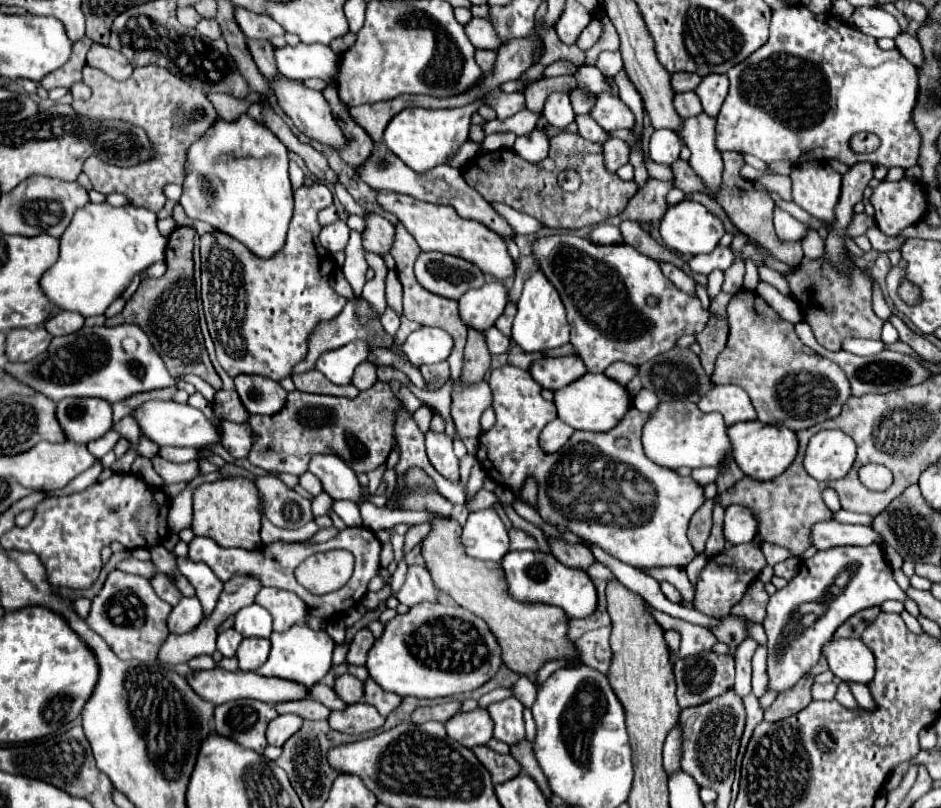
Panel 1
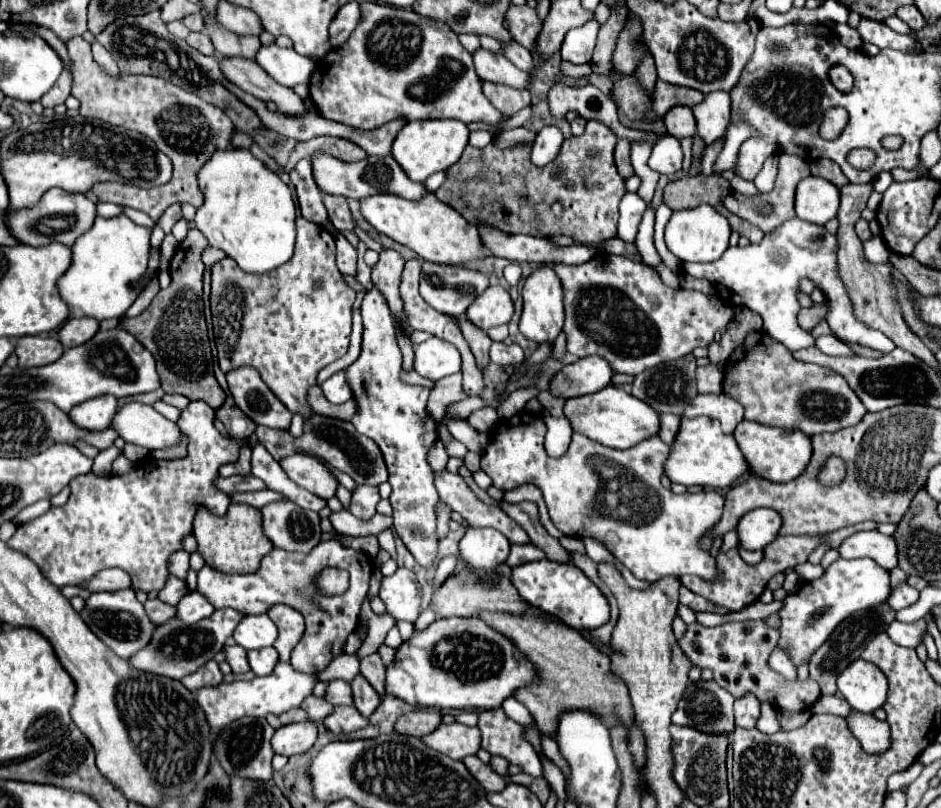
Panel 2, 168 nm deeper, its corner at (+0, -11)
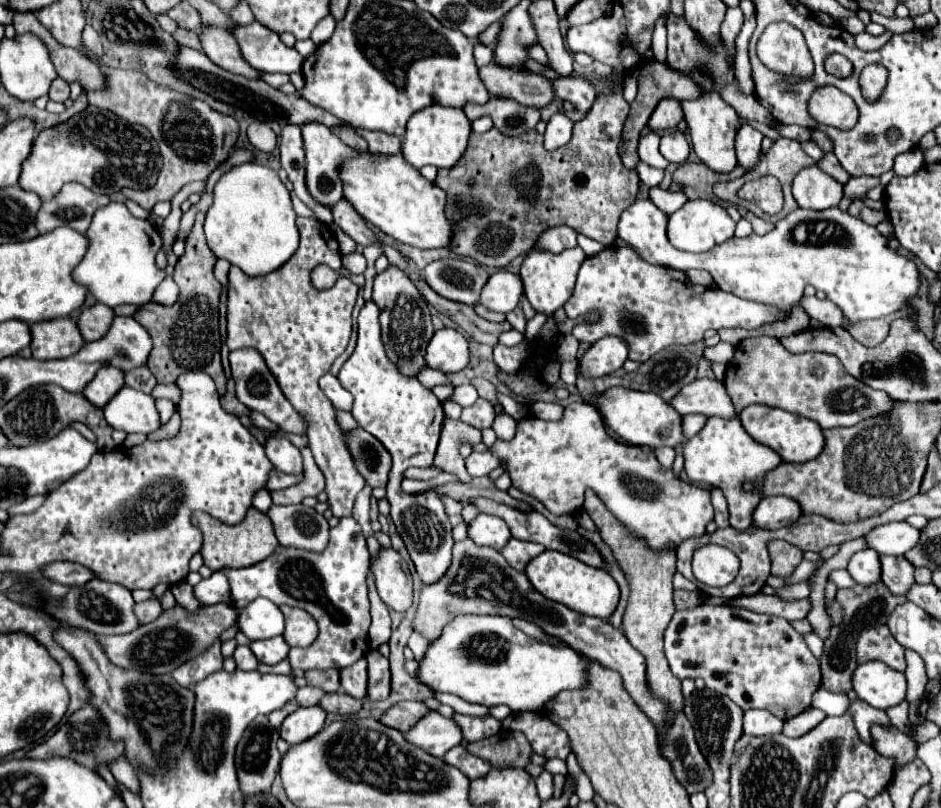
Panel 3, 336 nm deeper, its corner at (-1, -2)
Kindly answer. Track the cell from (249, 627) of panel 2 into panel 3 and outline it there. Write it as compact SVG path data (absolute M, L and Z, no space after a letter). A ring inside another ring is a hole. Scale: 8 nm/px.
M257 598L249 606L245 606L237 622L241 626L241 632L249 640L273 638L283 634L283 628L285 628L279 606L271 604L271 600L265 600L265 598Z

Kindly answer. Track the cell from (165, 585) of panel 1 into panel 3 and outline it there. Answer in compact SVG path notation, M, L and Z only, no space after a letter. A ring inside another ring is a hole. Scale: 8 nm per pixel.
M147 600L147 602L135 604L133 610L135 610L135 616L137 616L139 624L149 624L151 620L155 620L163 612L159 600Z

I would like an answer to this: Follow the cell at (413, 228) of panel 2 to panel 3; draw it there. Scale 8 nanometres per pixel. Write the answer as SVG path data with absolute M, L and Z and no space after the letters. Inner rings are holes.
M357 150L355 158L343 160L343 164L339 166L339 178L343 180L345 200L349 200L349 204L359 212L361 218L377 226L387 236L393 236L395 240L415 248L447 248L447 240L451 240L451 222L447 222L447 218L443 216L445 192L433 182L423 180L423 176L419 176L419 172L411 168L411 164L407 164L403 154L369 156L369 152Z

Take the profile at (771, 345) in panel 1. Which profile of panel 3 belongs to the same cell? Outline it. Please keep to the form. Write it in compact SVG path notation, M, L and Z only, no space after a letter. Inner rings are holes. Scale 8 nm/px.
M771 336L745 338L735 348L735 356L725 370L725 390L731 396L737 414L755 402L801 414L815 420L821 428L855 426L865 418L891 412L895 404L885 392L873 390L847 374L843 364L839 364L839 358L823 352L791 354Z

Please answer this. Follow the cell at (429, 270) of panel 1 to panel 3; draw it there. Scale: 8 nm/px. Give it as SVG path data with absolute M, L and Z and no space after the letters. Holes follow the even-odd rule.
M447 258L431 262L423 270L423 278L443 298L473 306L479 302L489 272L479 264L465 262L463 258Z

